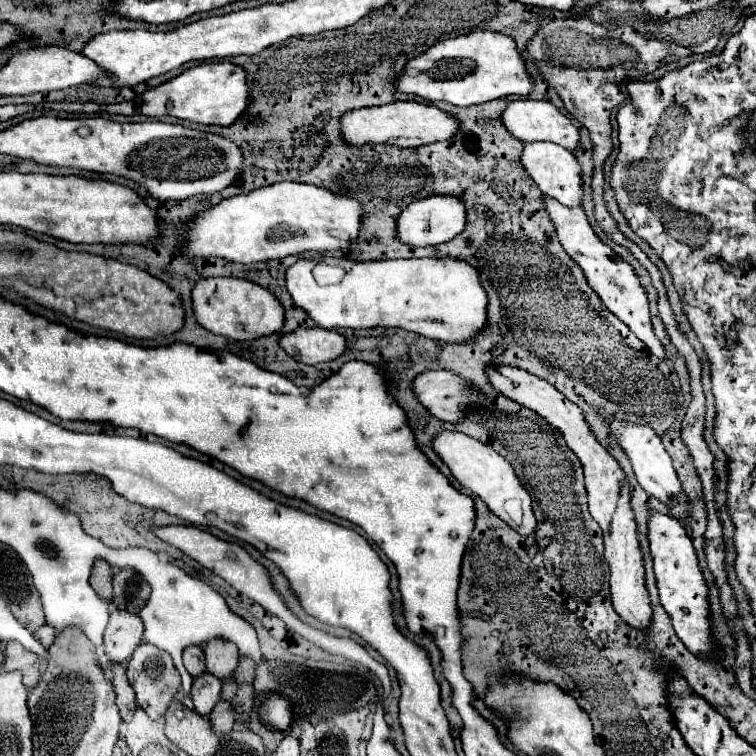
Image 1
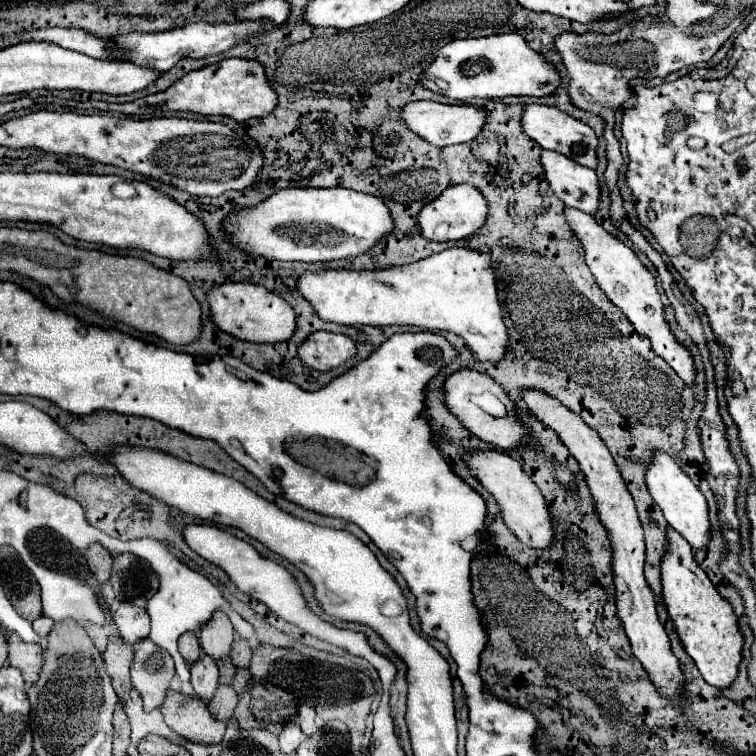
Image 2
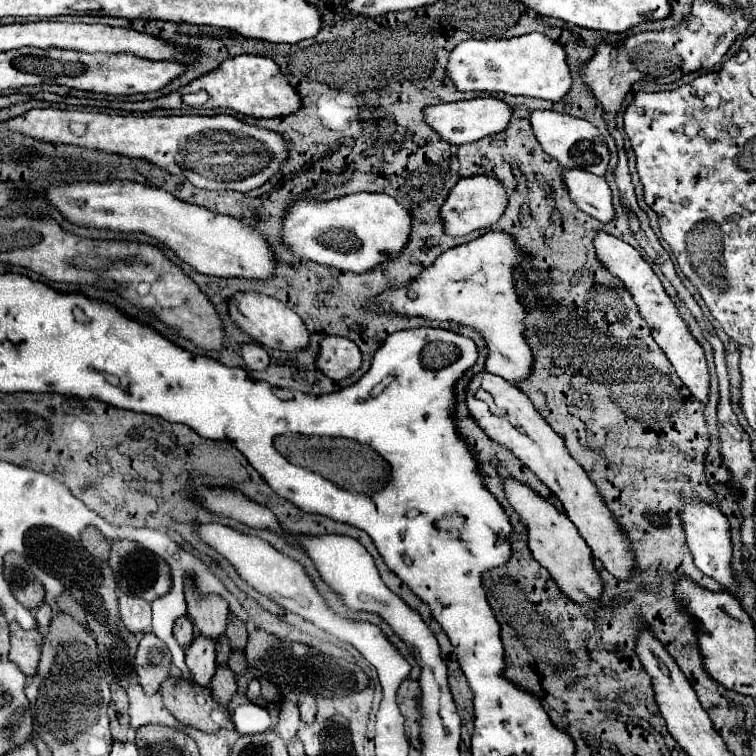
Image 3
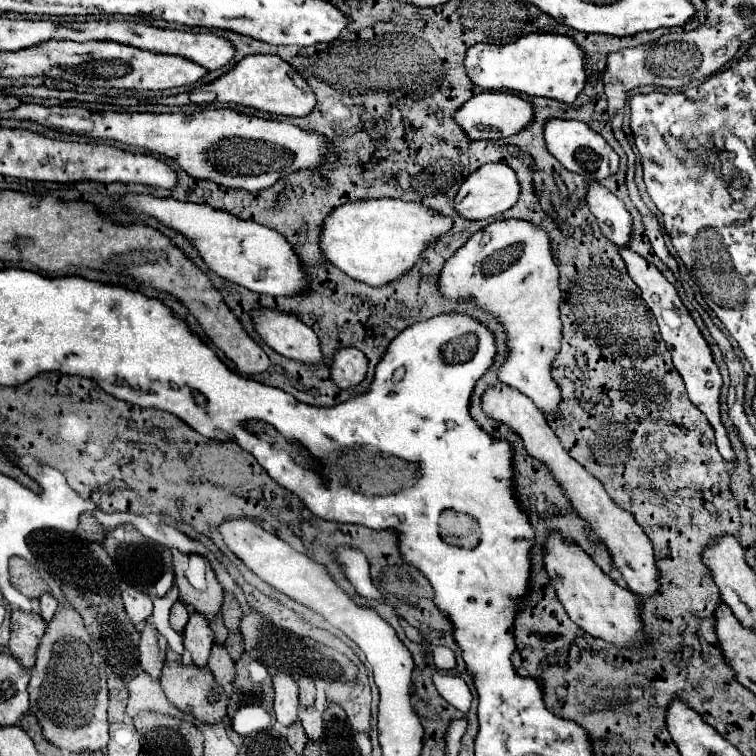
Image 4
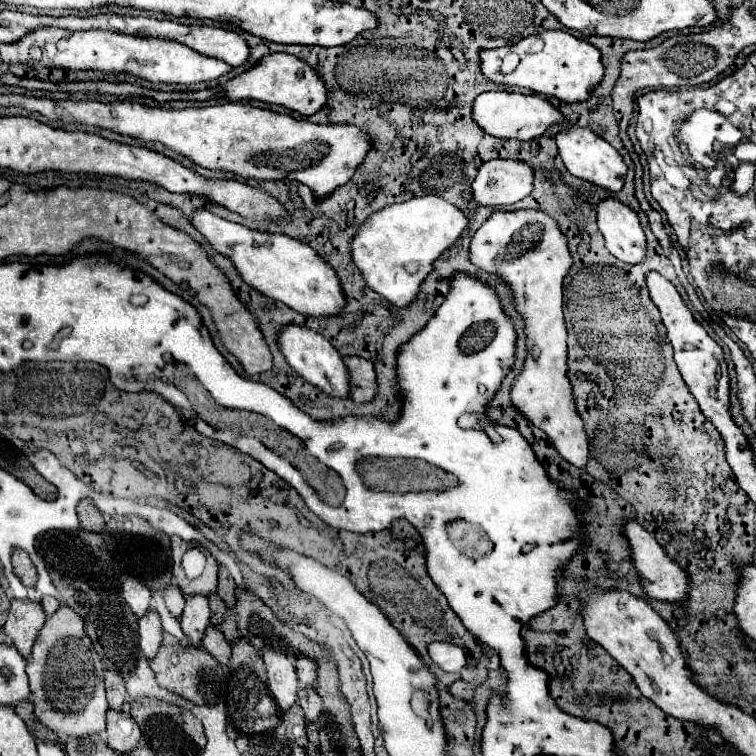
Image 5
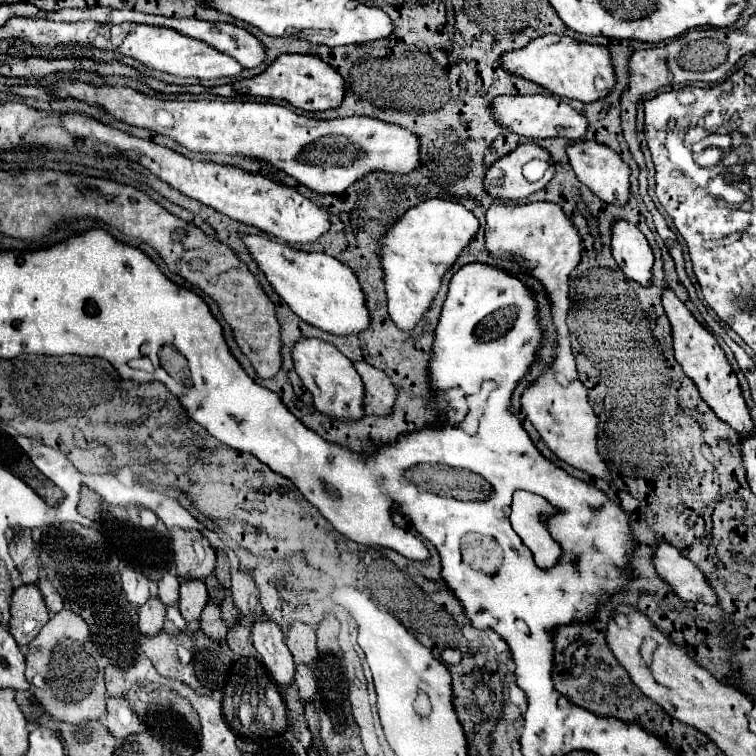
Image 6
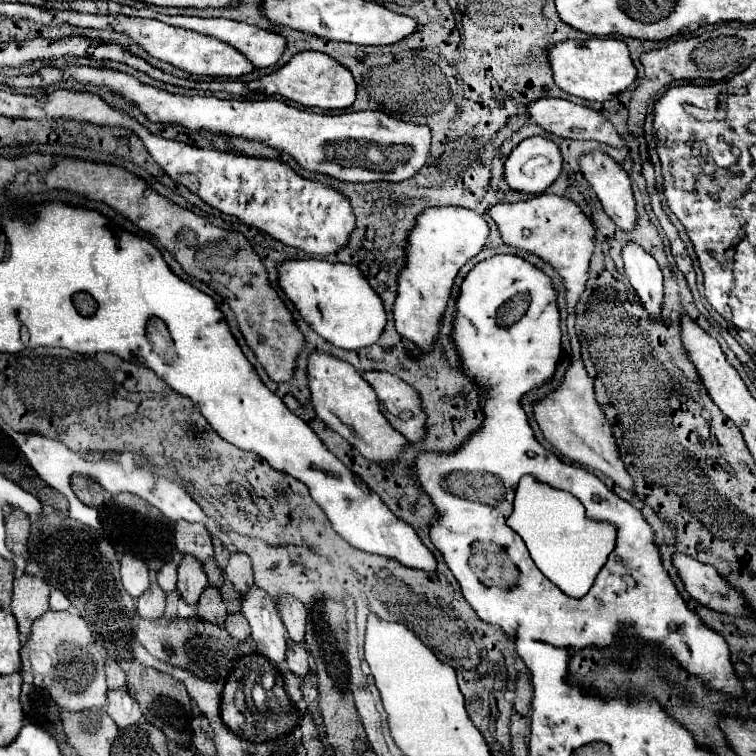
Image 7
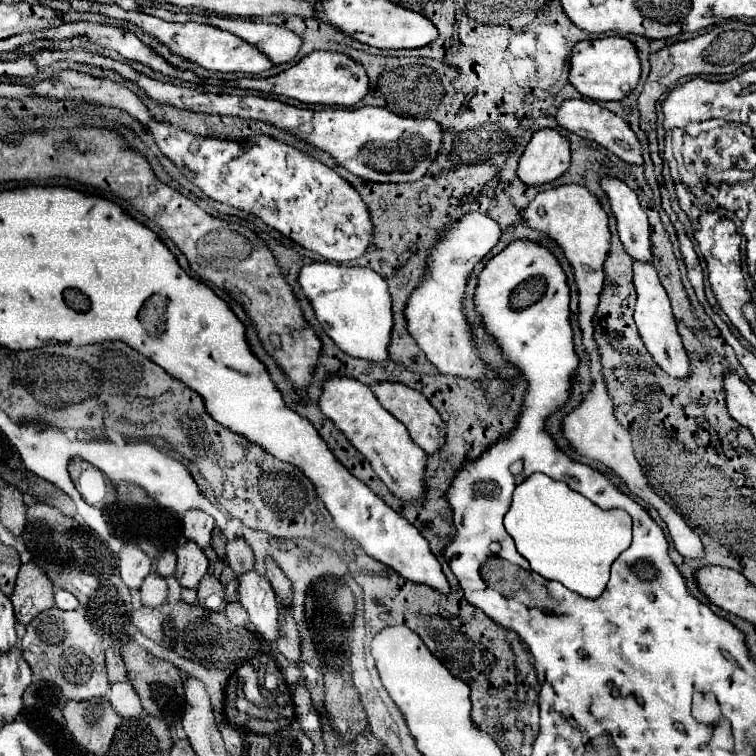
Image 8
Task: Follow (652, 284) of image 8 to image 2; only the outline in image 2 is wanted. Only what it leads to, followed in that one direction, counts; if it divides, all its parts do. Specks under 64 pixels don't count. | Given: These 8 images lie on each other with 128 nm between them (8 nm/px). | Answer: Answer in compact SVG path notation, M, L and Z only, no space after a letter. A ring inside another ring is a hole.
M544 150L542 164L552 192L556 192L556 196L564 200L568 208L578 208L586 214L598 212L600 184L594 170L576 164L574 160L568 160L558 152Z

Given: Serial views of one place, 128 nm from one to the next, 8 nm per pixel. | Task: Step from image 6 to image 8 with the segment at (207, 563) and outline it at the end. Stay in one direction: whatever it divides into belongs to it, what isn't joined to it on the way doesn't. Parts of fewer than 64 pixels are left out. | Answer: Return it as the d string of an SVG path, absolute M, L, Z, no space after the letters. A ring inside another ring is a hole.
M192 508L184 514L182 522L184 522L186 540L196 540L196 544L200 544L200 548L210 546L210 534L214 528L214 520L210 514Z

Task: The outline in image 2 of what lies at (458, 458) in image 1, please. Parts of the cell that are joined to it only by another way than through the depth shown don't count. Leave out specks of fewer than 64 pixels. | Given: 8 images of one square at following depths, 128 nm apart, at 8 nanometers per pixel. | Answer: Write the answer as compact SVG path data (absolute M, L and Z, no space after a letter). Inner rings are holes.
M472 450L464 454L464 460L470 466L470 472L482 482L482 486L496 498L506 526L516 534L520 542L530 548L548 550L554 544L554 528L550 522L550 512L546 500L532 478L522 470L520 462L498 450Z

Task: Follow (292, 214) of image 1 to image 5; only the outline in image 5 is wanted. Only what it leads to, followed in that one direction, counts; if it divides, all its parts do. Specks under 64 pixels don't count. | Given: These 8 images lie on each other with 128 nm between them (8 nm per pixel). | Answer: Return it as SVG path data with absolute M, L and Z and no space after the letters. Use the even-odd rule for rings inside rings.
M428 194L408 202L392 204L370 216L352 240L352 258L368 286L382 294L396 308L410 306L434 262L468 228L468 216L440 196Z

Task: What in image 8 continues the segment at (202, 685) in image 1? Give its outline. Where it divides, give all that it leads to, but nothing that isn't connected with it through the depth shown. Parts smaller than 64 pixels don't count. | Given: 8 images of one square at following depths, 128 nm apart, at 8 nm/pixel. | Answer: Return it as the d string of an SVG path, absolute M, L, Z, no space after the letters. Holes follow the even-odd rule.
M188 540L186 544L182 544L176 550L176 554L178 554L176 578L178 578L180 586L196 588L208 570L208 558L204 556L204 550L196 542Z

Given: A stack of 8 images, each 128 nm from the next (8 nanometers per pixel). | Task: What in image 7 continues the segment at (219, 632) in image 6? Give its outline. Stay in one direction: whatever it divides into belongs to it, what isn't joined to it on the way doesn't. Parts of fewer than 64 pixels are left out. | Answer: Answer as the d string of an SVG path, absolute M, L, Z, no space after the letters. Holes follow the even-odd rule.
M206 586L200 600L198 600L198 618L208 620L208 622L216 622L216 624L224 624L228 612L226 612L226 604L218 592L218 588Z

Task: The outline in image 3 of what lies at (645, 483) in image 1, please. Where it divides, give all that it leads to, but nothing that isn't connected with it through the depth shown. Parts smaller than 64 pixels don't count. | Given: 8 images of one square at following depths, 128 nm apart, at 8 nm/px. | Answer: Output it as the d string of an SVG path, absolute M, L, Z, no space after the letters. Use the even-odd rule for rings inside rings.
M684 500L684 530L688 538L694 564L710 578L720 582L732 596L738 590L738 582L732 572L732 534L728 518L714 506L704 504L702 500Z

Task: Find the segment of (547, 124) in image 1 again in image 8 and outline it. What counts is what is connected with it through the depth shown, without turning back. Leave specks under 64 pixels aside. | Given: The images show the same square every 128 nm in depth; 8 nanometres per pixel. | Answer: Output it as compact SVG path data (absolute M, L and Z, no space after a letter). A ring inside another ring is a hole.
M602 180L602 188L610 198L612 212L618 222L618 236L624 244L624 250L630 254L632 260L650 264L650 224L646 212L640 208L636 192L622 180Z

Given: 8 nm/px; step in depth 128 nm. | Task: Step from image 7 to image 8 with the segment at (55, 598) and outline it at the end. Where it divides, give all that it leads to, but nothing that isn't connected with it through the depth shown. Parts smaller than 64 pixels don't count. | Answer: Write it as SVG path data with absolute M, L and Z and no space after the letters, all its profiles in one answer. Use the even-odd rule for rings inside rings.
M56 590L54 598L56 598L56 606L62 610L76 610L78 608L78 600L66 590Z

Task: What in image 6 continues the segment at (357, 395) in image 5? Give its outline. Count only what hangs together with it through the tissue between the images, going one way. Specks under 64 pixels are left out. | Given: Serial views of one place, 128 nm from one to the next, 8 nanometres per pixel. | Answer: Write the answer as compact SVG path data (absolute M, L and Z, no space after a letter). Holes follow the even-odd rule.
M354 364L358 374L362 376L366 388L366 412L374 416L388 416L396 404L396 388L392 380L378 368L370 364Z

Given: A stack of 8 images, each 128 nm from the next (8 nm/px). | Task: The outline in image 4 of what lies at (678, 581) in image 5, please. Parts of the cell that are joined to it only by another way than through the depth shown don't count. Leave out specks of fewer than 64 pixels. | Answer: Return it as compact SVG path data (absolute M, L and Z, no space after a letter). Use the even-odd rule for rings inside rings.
M496 384L494 388L486 390L486 394L482 398L482 408L490 418L494 418L494 420L506 424L508 428L512 428L514 432L518 432L520 438L524 440L528 454L534 456L536 460L544 462L552 470L552 474L560 482L562 490L568 494L574 510L580 514L580 518L584 518L584 522L588 522L588 526L608 546L614 566L622 572L628 588L644 598L654 596L660 588L660 572L656 568L652 542L648 540L644 530L636 524L636 520L626 510L622 510L618 504L614 504L610 500L610 496L602 488L600 480L596 480L590 472L586 472L576 460L572 460L564 452L560 440L556 440L546 418L540 416L540 410L536 408L536 404L532 404L532 400L528 400L528 396L524 396L516 390L508 390L502 384Z

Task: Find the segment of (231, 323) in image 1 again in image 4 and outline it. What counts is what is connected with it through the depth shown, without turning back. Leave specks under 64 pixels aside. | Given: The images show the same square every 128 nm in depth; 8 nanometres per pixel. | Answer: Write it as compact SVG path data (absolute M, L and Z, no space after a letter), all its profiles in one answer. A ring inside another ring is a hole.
M260 308L252 312L252 320L264 342L278 354L302 364L318 364L324 358L316 332L296 316Z

